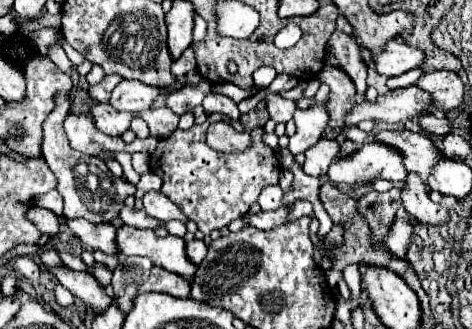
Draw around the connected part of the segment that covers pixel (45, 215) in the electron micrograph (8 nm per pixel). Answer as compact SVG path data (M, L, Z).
M30 208L30 220L34 220L34 224L38 226L38 230L42 234L48 234L48 236L54 236L58 232L58 226L60 226L60 218L52 212L52 210L46 210L46 208Z

